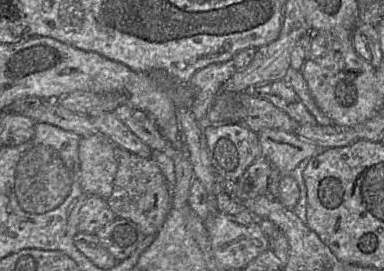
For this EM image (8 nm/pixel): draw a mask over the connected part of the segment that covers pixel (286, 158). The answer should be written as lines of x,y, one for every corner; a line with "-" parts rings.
264,128
258,132
262,155
282,176
291,175
296,166
314,156
321,148
299,137
295,132

